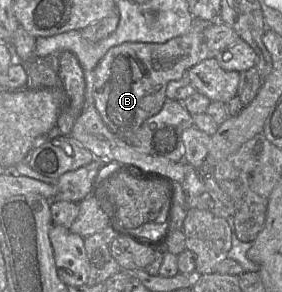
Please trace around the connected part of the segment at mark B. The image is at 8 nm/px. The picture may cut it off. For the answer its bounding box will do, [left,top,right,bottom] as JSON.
[93,19,220,140]

